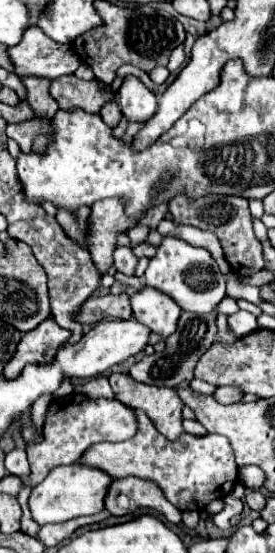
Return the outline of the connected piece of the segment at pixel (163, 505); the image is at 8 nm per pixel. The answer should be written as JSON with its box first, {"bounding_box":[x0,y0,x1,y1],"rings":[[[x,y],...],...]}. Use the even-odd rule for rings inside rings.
{"bounding_box":[105,476,181,524],"rings":[[[137,476],[115,478],[105,496],[105,510],[115,516],[121,516],[135,508],[153,508],[153,510],[161,512],[169,522],[173,522],[173,524],[181,522],[181,512],[163,496],[163,490],[159,486],[155,486],[151,480],[143,480]],[[121,494],[125,494],[129,498],[127,510],[119,508],[115,504],[115,498]]]}

